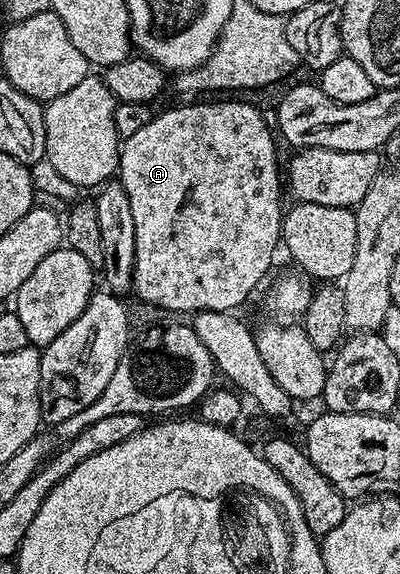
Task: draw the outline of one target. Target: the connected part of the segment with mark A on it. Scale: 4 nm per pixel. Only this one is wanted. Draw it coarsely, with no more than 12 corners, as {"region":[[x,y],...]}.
{"region":[[251,103],[122,140],[133,291],[234,312],[275,259],[281,163]]}

